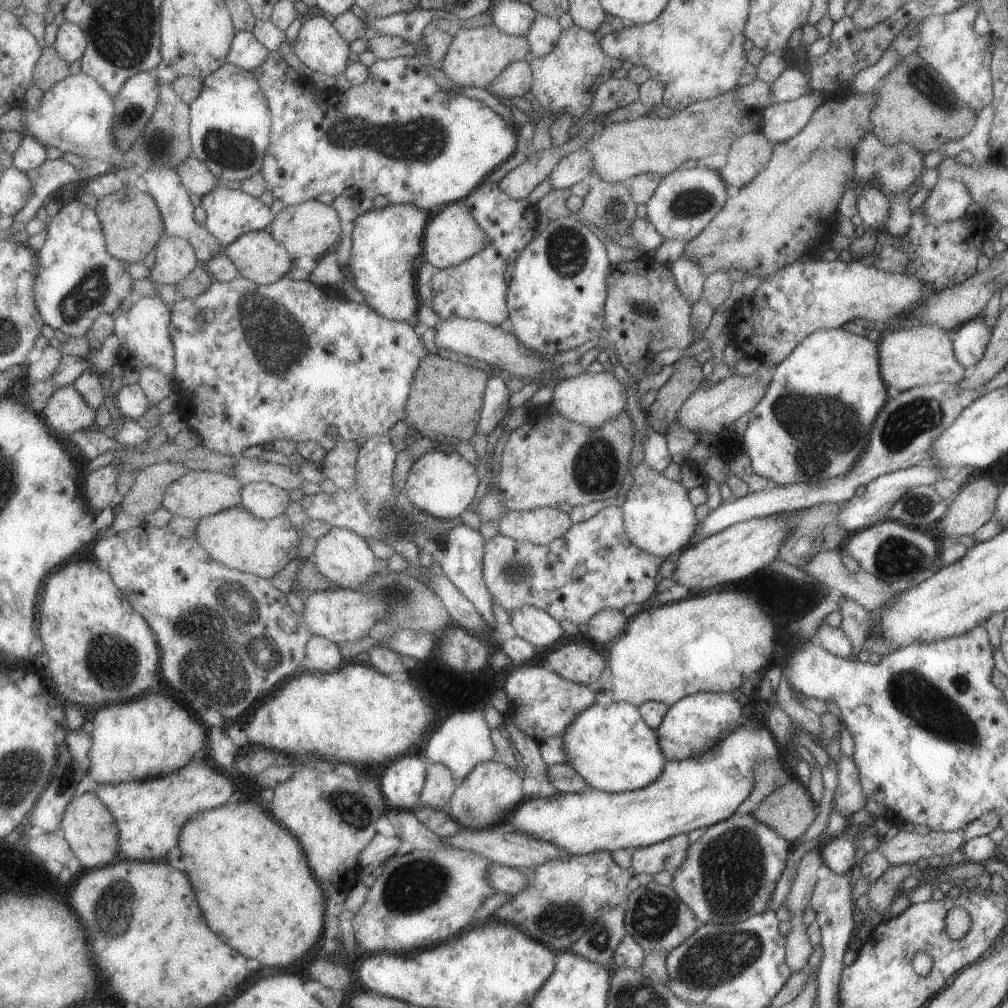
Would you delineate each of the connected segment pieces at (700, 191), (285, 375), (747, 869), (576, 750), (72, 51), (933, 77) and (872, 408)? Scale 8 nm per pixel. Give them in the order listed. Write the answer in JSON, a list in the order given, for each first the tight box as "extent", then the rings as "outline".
[{"extent":[645,165,727,243],"outline":[[[702,165],[675,169],[662,177],[651,198],[645,203],[646,217],[664,239],[679,239],[686,243],[709,224],[726,200],[727,186],[717,170]]]},{"extent":[171,276,431,456],"outline":[[[240,276],[235,280],[229,282],[223,282],[219,280],[213,281],[211,288],[207,292],[204,292],[201,296],[198,296],[196,299],[191,297],[183,297],[181,300],[177,301],[175,304],[171,306],[172,309],[172,339],[174,342],[174,347],[176,350],[176,372],[173,374],[174,381],[178,387],[178,393],[182,397],[180,415],[183,420],[185,420],[188,426],[192,426],[193,430],[196,430],[202,438],[204,442],[203,446],[221,451],[226,455],[237,455],[241,456],[241,452],[245,450],[248,446],[253,446],[256,444],[275,444],[280,440],[295,440],[297,442],[303,441],[317,441],[321,446],[324,446],[329,452],[339,446],[339,442],[341,441],[354,441],[359,438],[359,436],[364,436],[366,439],[370,439],[375,435],[386,435],[397,422],[401,422],[401,420],[405,421],[407,414],[407,405],[410,394],[412,393],[412,384],[416,377],[416,372],[419,370],[421,366],[421,362],[424,361],[424,358],[431,352],[431,346],[428,342],[424,342],[423,338],[421,338],[422,332],[418,327],[411,326],[411,324],[407,324],[407,322],[398,321],[395,319],[388,319],[386,316],[380,315],[373,307],[360,304],[355,301],[350,301],[347,297],[340,296],[337,294],[335,298],[331,298],[331,294],[324,290],[323,288],[319,288],[316,283],[311,280],[308,281],[298,281],[292,280],[291,278],[283,277],[279,282],[270,284],[270,285],[260,285],[259,283],[253,282],[248,278]]]},{"extent":[671,813,792,926],"outline":[[[733,813],[729,818],[712,824],[704,834],[689,845],[686,859],[672,872],[671,885],[681,902],[689,907],[701,924],[723,926],[738,923],[757,913],[769,912],[767,904],[771,900],[775,883],[785,868],[785,860],[791,849],[792,845],[783,837],[750,814],[740,816]]]},{"extent":[561,700,665,793],"outline":[[[612,700],[611,704],[606,705],[594,702],[565,729],[561,736],[568,756],[567,763],[581,775],[586,785],[608,793],[624,793],[647,786],[659,776],[665,762],[664,756],[659,750],[655,731],[645,724],[639,713],[635,705],[628,702]]]},{"extent":[54,20,88,64],"outline":[[[66,20],[59,26],[54,46],[59,51],[61,58],[71,64],[83,58],[88,47],[88,40],[84,30],[78,24]]]},{"extent":[870,51,976,156],"outline":[[[912,51],[882,76],[875,90],[870,123],[881,144],[908,144],[924,156],[931,150],[941,150],[945,142],[965,136],[976,123],[976,112],[959,101],[941,75]]]},{"extent":[742,328,886,486],"outline":[[[844,328],[823,329],[813,331],[808,334],[793,350],[775,366],[773,376],[766,386],[761,400],[747,413],[748,424],[742,435],[742,446],[744,453],[749,457],[751,468],[760,477],[772,480],[777,486],[785,486],[793,483],[809,483],[813,480],[825,480],[833,476],[845,474],[853,463],[865,452],[869,430],[881,407],[886,403],[885,395],[886,384],[880,375],[880,364],[878,361],[878,346],[876,341],[869,340],[867,337],[853,334]]]}]

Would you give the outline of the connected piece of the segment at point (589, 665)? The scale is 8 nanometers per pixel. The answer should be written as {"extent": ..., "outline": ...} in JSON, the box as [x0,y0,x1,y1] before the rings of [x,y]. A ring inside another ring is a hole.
{"extent":[544,642,605,685],"outline":[[[569,642],[562,648],[551,650],[544,659],[549,662],[551,670],[582,685],[595,682],[605,670],[601,654],[597,654],[587,642]]]}

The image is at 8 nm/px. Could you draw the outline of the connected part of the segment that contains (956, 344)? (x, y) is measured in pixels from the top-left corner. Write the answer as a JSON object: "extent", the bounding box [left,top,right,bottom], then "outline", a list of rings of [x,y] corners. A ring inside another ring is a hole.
{"extent":[951,315,991,367],"outline":[[[982,315],[972,318],[954,329],[955,338],[951,341],[955,358],[965,367],[971,367],[981,360],[991,329]]]}

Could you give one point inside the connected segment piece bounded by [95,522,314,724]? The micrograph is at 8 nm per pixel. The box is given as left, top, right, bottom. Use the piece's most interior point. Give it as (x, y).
(211, 621)

